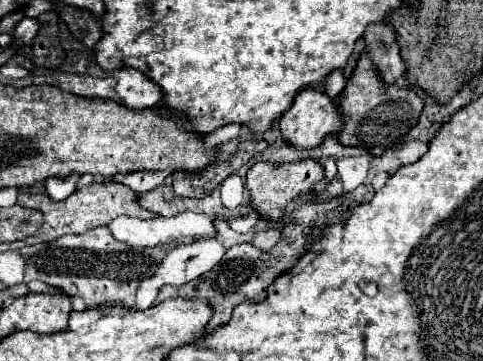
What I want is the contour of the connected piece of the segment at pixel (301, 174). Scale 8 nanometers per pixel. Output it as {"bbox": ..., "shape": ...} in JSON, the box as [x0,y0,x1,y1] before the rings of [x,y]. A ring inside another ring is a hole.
{"bbox":[246,159,324,221],"shape":[[[306,159],[298,163],[284,163],[284,165],[270,165],[270,163],[256,163],[250,167],[246,175],[246,185],[250,191],[250,201],[256,209],[256,213],[266,219],[266,221],[278,221],[286,213],[286,205],[292,203],[296,197],[302,197],[306,193],[312,193],[314,189],[320,187],[324,179],[324,169],[318,161]]]}

